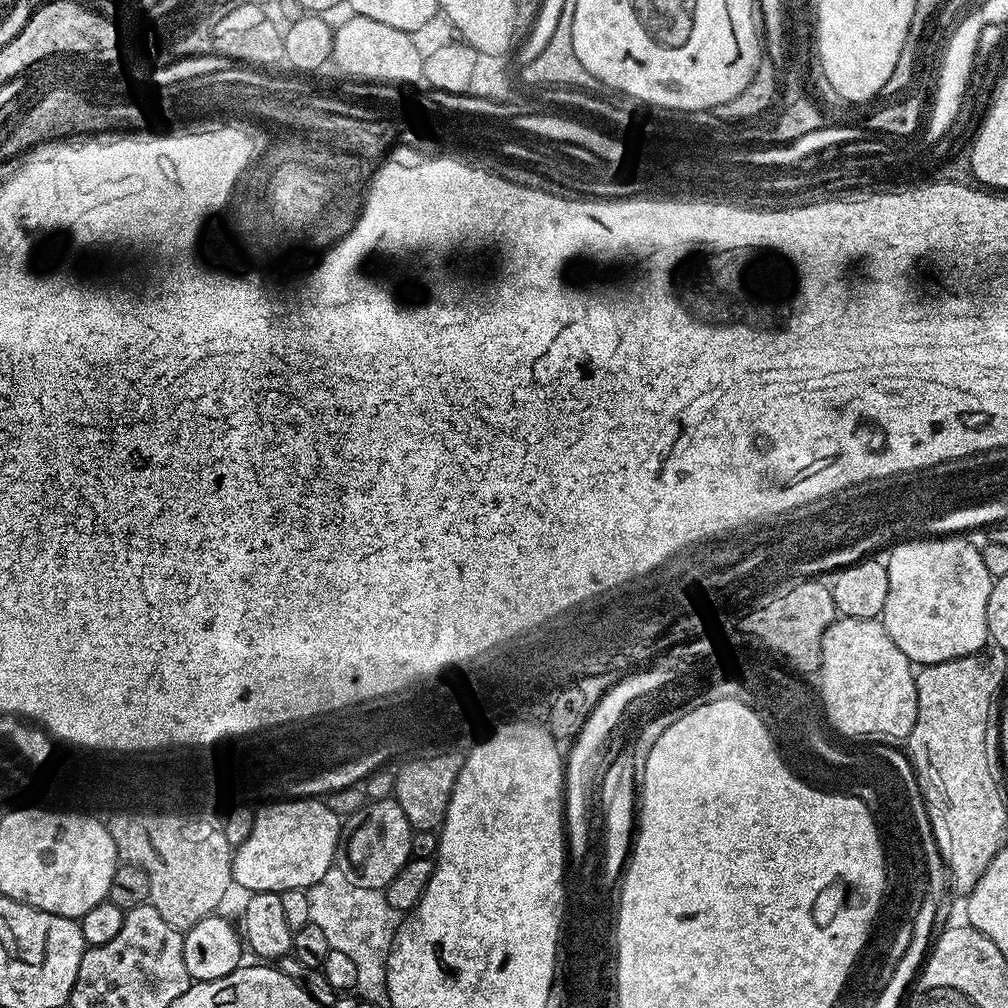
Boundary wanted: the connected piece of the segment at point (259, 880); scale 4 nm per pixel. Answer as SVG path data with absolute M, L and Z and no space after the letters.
M280 798L256 812L254 830L246 842L235 845L232 853L232 879L245 888L245 893L285 892L302 888L307 890L320 880L323 872L329 872L337 859L342 843L342 820L334 811L327 808L320 798Z

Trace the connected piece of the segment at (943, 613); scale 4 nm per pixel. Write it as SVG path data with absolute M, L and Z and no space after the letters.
M912 538L897 543L886 556L888 593L882 623L890 638L894 638L894 646L898 646L913 665L950 662L959 656L974 654L989 643L986 602L990 602L992 575L986 570L986 562L982 562L980 548L960 539L964 538Z

